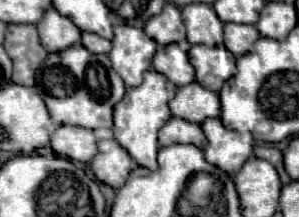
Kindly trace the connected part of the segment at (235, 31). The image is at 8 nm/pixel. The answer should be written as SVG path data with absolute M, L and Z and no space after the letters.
M225 24L225 46L233 52L233 56L251 52L259 36L261 34L251 24Z

